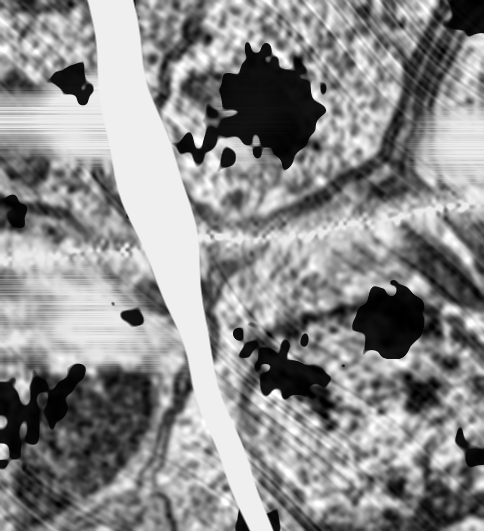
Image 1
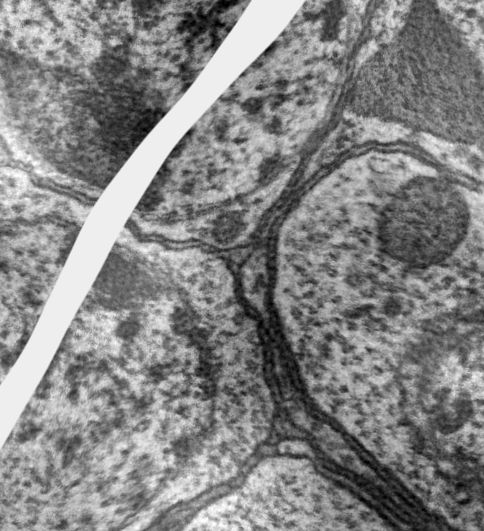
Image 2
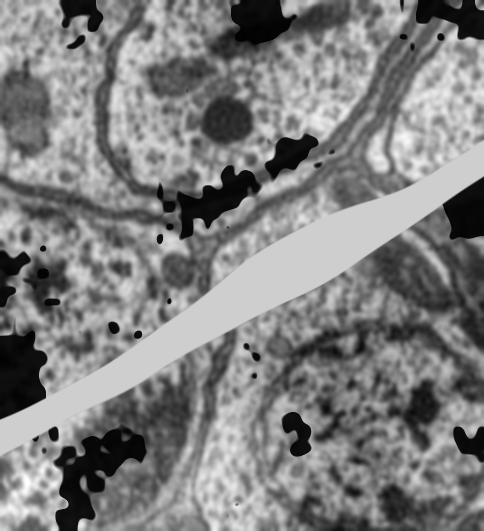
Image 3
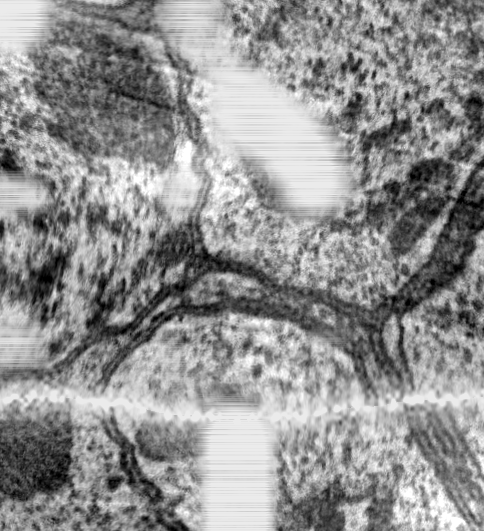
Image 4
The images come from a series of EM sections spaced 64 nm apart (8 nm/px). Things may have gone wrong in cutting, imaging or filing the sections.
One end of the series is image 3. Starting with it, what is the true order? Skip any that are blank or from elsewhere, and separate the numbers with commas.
3, 1, 4, 2

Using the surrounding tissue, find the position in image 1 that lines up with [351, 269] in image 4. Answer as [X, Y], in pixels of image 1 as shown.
[364, 243]

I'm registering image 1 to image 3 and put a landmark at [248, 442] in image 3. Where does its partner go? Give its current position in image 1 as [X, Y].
[241, 426]

